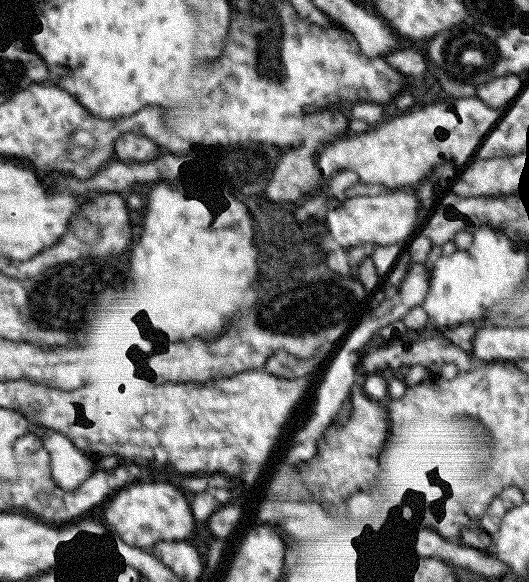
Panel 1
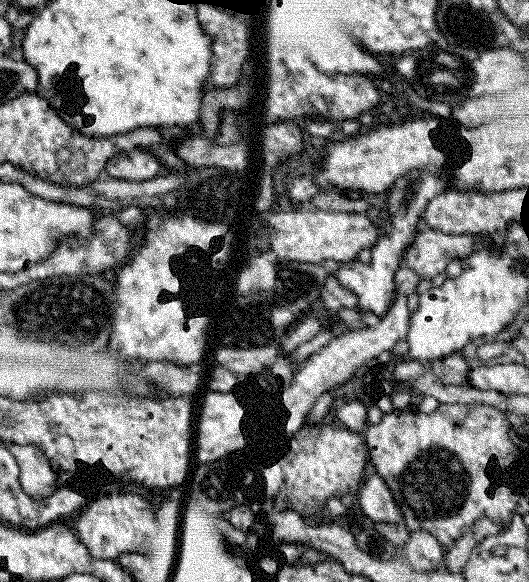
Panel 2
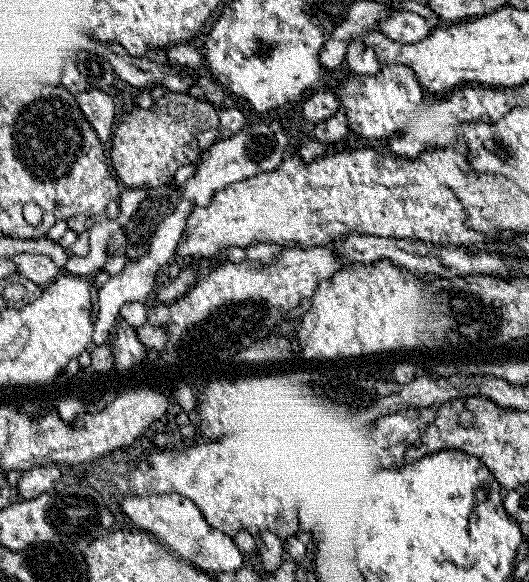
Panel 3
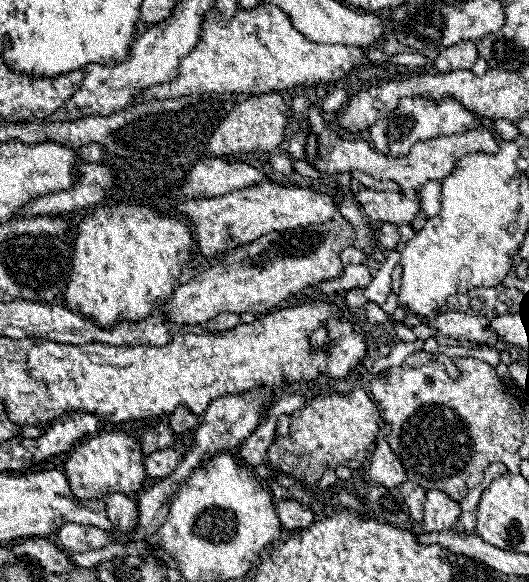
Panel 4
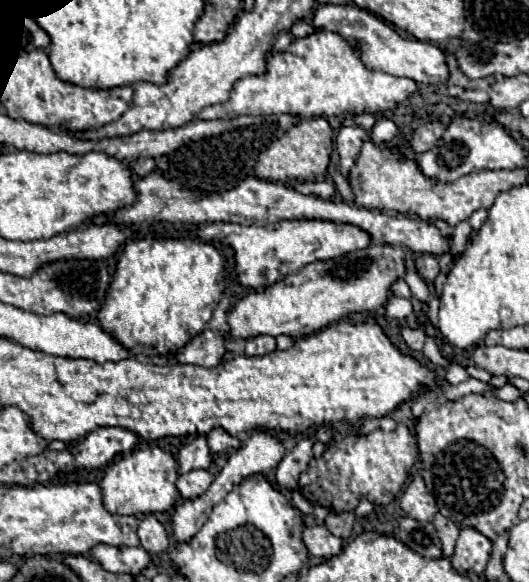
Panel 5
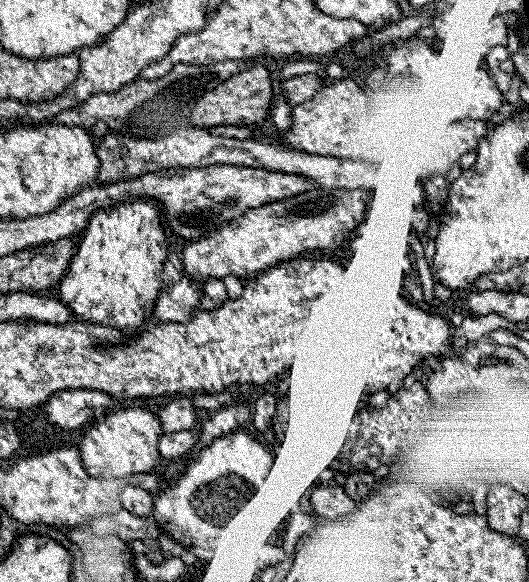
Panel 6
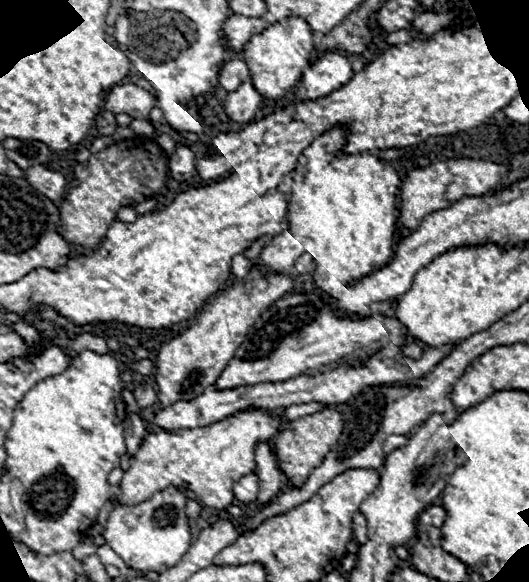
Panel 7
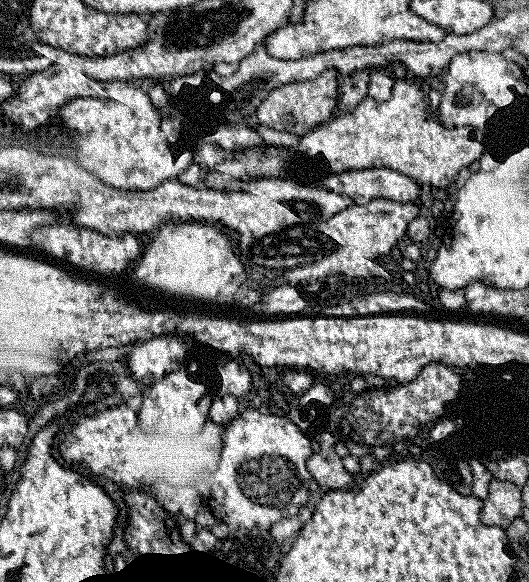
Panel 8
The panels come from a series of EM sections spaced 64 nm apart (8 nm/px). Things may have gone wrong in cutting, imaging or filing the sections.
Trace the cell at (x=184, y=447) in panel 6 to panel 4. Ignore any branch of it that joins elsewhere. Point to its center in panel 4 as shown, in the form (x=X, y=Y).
(x=162, y=463)

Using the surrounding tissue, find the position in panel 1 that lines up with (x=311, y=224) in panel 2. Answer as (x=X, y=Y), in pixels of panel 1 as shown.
(x=352, y=210)

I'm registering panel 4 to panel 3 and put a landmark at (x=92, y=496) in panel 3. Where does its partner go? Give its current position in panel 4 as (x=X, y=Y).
(x=400, y=43)

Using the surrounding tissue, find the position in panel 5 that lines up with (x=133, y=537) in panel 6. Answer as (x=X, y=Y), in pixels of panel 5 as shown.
(x=147, y=574)

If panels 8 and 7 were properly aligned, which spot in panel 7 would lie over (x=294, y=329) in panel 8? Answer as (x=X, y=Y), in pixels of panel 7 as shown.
(x=237, y=213)

